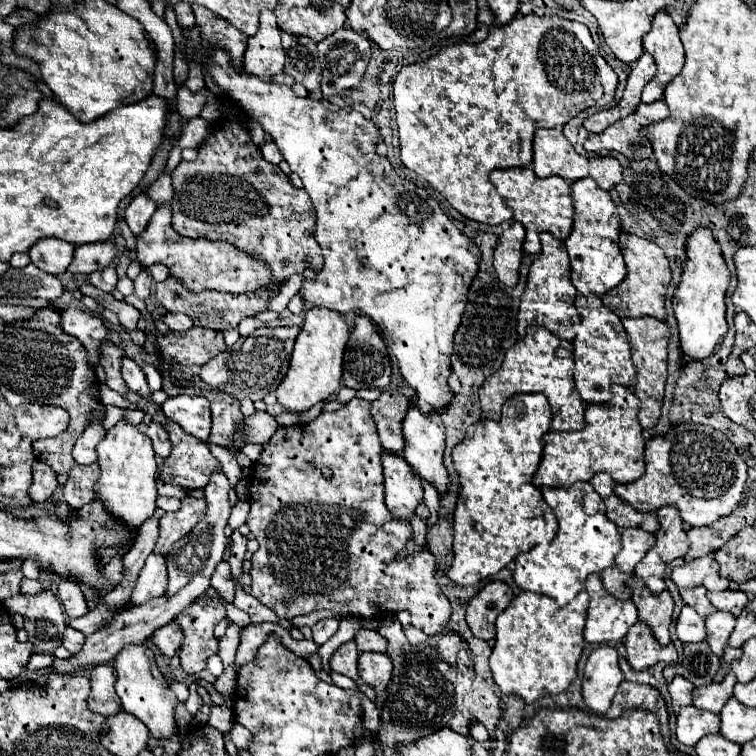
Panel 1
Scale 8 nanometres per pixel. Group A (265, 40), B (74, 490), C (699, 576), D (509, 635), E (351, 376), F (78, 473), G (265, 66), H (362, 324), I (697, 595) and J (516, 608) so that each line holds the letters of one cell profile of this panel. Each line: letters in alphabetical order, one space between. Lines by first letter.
A G
B F
C
D J
E H
I

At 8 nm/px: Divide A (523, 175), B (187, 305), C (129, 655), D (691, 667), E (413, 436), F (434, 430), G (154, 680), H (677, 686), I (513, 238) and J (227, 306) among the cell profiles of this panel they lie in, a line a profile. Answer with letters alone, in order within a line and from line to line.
A
B J
C G
D
E F
H
I

